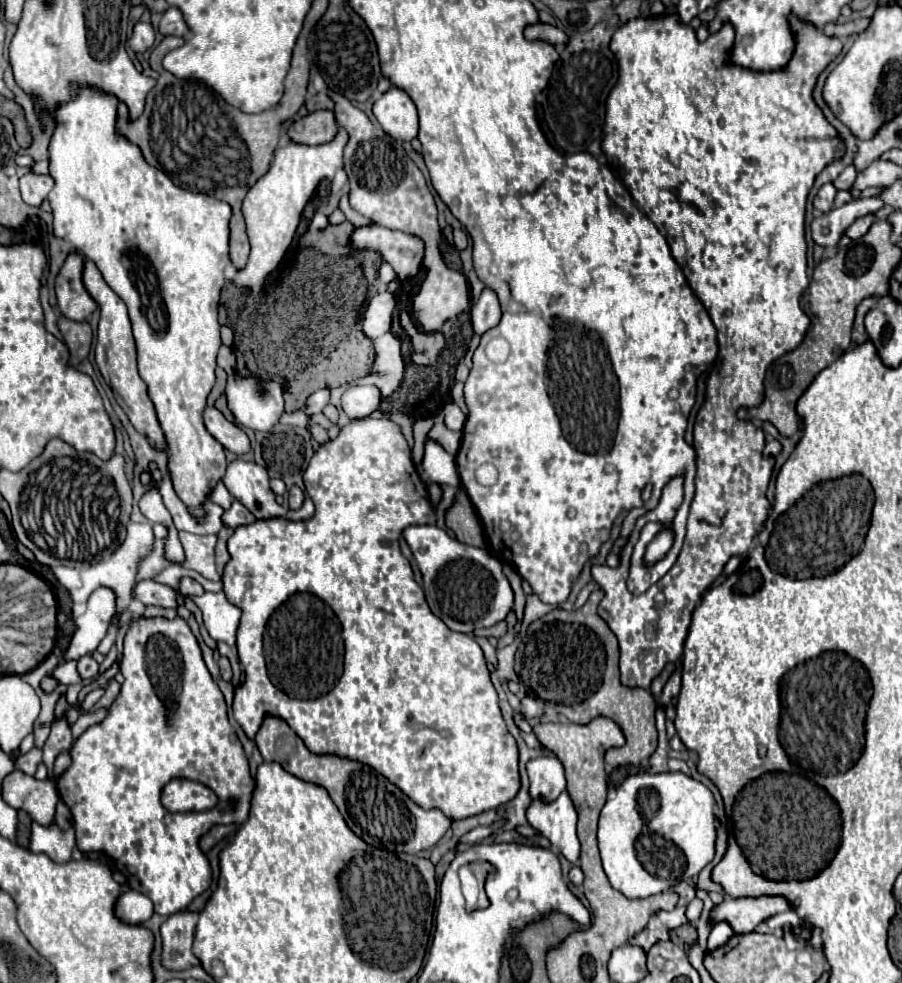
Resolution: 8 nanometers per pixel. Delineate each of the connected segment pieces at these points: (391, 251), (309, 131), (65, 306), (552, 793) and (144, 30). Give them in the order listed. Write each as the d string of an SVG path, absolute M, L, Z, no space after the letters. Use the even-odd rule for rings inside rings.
M379 224L353 228L349 246L355 250L375 250L401 280L413 278L419 272L423 260L423 242L419 242L419 238L399 230L383 228Z
M317 110L293 122L287 122L287 136L297 144L325 144L337 134L337 122L331 110Z
M71 254L59 276L57 276L57 304L61 316L83 322L91 316L91 312L97 308L93 298L87 294L83 282L81 282L81 268L83 268L83 256L81 254Z
M535 758L527 762L531 800L553 802L565 790L565 774L561 762L553 758Z
M137 22L133 28L133 36L129 40L129 46L133 52L145 52L147 48L151 48L155 42L155 31L151 24L145 22Z

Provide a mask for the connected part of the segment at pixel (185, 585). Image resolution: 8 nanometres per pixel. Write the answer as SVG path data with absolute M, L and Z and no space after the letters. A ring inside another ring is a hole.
M181 578L181 582L179 582L179 592L181 592L183 596L193 598L193 596L203 594L205 590L203 590L203 586L201 586L199 582L195 582L195 580L191 580L191 578Z

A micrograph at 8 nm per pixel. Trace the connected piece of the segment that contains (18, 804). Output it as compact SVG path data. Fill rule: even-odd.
M13 770L3 778L3 800L47 826L47 822L53 822L59 794L51 780L37 780L21 770Z

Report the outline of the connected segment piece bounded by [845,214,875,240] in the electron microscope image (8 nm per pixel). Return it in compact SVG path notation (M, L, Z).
M867 214L867 216L861 216L861 218L857 218L855 222L853 222L853 226L845 232L849 238L853 238L853 240L857 240L857 238L861 238L861 236L865 236L867 234L867 230L869 230L869 226L875 222L875 216L873 214Z

